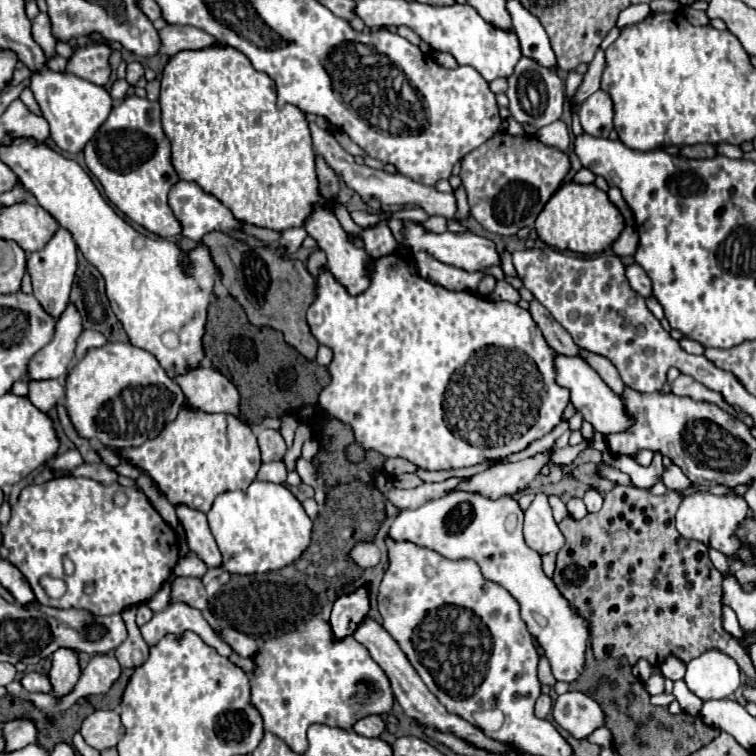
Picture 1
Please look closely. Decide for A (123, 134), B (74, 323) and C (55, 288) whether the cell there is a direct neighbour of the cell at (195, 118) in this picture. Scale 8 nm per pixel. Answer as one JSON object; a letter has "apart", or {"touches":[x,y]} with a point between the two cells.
{"A":{"touches":[168,140]},"B":"apart","C":"apart"}

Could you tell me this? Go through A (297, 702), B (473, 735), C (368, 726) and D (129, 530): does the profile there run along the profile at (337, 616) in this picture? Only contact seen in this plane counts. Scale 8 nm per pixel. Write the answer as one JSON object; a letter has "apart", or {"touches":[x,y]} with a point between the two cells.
{"A":{"touches":[332,629]},"B":{"touches":[359,624]},"C":"apart","D":"apart"}

